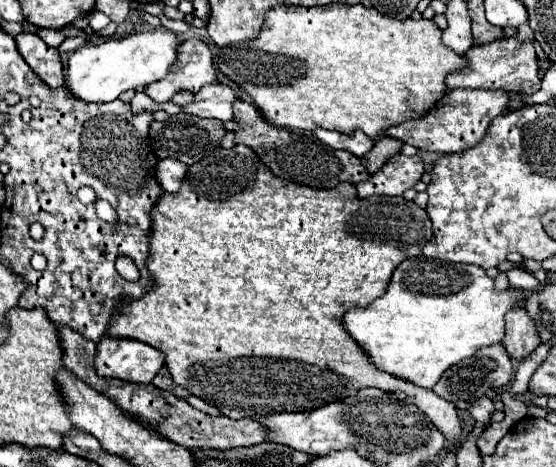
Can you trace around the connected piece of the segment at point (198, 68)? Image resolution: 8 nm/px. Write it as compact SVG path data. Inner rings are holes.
M188 39L178 45L176 61L172 63L168 75L162 81L146 85L144 93L156 103L170 101L176 91L188 89L196 93L202 85L216 83L216 71L212 63L212 53L200 39Z

